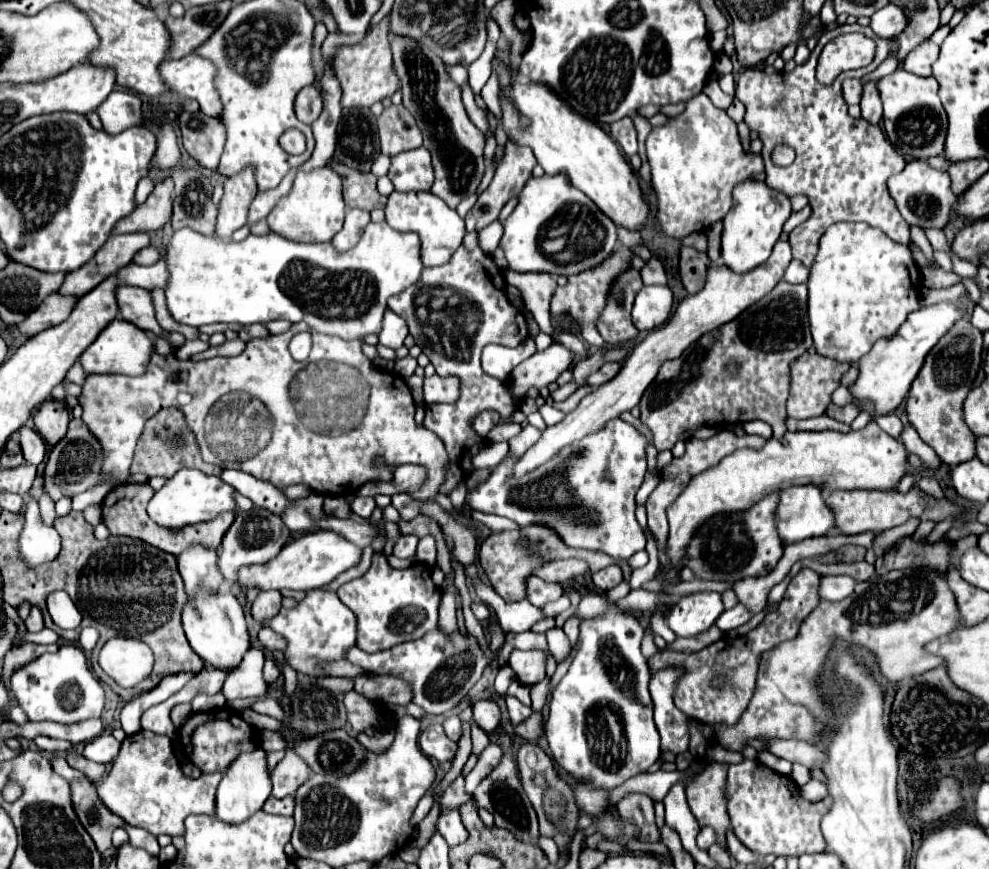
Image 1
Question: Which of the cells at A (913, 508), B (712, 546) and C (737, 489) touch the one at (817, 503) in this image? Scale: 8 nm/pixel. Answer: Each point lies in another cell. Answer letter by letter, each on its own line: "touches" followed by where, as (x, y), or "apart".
A: touches (832, 510)
B: touches (775, 520)
C: touches (807, 484)

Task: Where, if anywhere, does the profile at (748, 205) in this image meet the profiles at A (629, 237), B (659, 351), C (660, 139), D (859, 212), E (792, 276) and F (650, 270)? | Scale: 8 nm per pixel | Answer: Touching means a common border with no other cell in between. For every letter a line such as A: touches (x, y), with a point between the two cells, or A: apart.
A: apart
B: touches (753, 268)
C: touches (732, 197)
D: touches (774, 189)
E: apart
F: apart

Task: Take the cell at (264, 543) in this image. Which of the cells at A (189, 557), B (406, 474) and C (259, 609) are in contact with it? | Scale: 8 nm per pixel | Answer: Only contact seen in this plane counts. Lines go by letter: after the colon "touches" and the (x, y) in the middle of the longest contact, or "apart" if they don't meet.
A: touches (218, 568)
B: apart
C: apart

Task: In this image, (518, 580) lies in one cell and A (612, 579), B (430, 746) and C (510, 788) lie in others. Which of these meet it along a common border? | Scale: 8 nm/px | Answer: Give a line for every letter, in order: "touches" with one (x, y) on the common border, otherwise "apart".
A: touches (609, 566)
B: apart
C: apart

